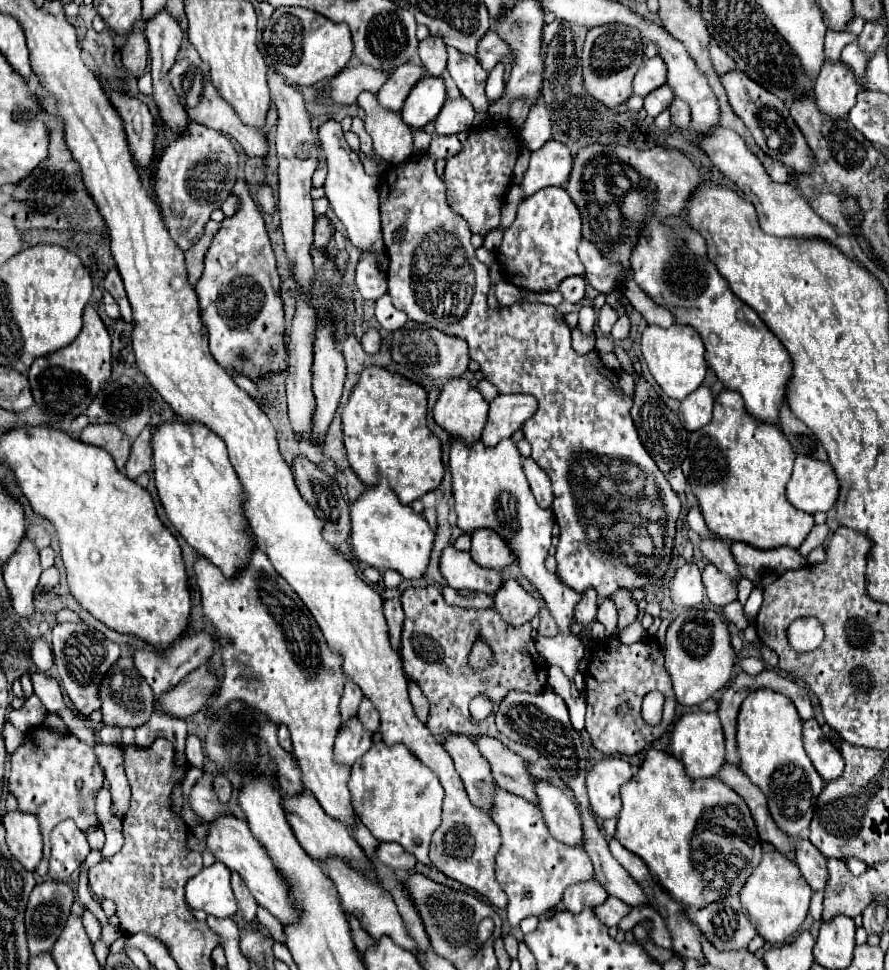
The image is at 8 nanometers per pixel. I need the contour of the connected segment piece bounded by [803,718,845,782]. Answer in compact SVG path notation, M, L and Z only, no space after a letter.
M815 718L803 722L803 746L807 756L811 758L815 770L821 774L825 782L835 780L843 772L843 758L839 750L823 736L821 726Z

